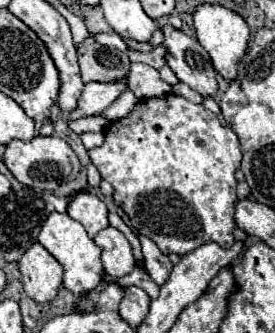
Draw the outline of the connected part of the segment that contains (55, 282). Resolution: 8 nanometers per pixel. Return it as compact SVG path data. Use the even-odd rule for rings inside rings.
M33 243L19 259L19 271L23 289L33 301L47 303L59 293L63 283L63 267L39 243Z

